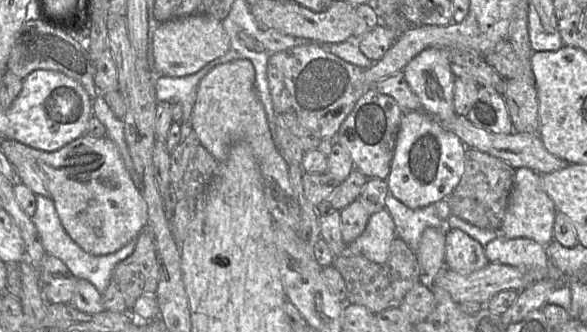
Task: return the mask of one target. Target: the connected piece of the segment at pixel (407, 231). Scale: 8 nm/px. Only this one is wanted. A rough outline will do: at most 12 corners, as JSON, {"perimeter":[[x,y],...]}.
{"perimeter":[[390,192],[396,236],[417,253],[429,227],[448,229],[435,204],[411,209]]}

